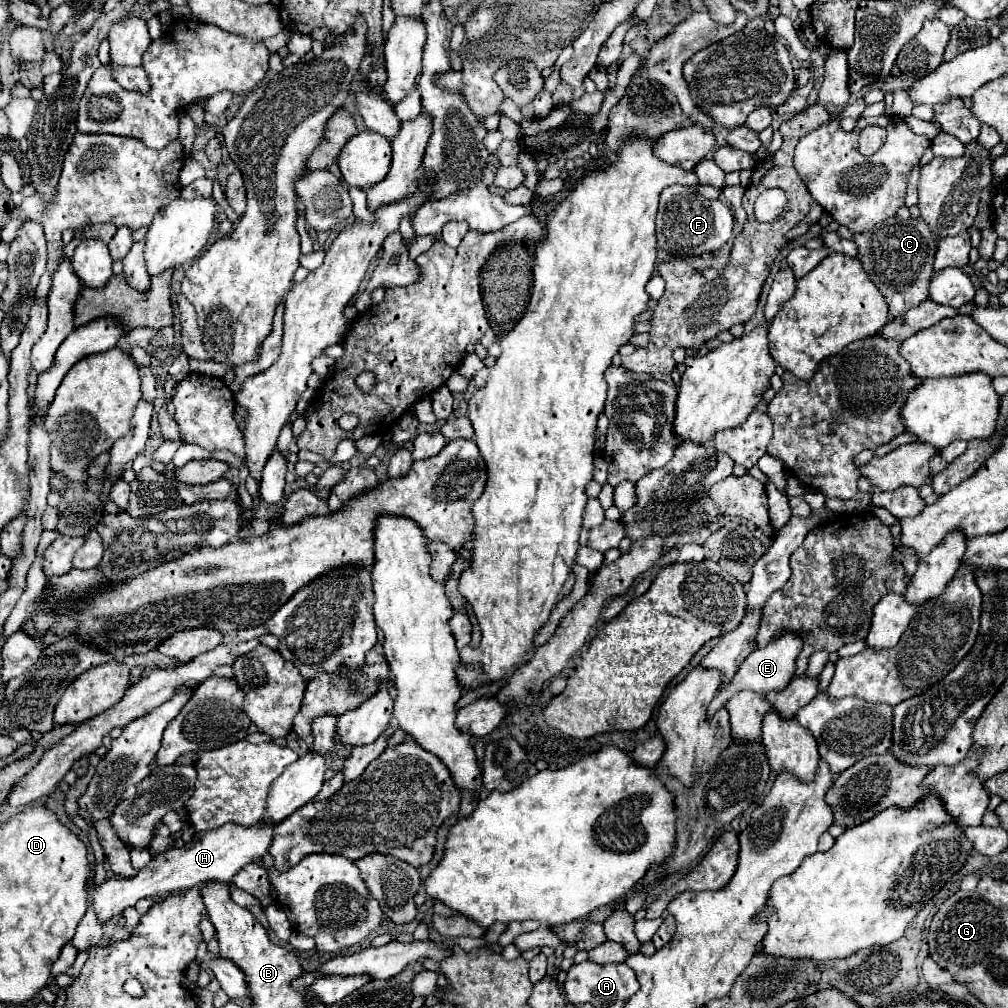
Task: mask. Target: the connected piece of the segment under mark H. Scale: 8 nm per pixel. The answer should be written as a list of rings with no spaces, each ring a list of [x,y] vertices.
[[[225,824],[221,828],[195,834],[183,848],[171,848],[165,854],[155,856],[143,870],[139,870],[135,878],[111,878],[99,886],[93,884],[93,906],[99,922],[107,922],[125,908],[135,906],[141,898],[153,896],[153,900],[159,902],[177,890],[203,886],[207,882],[229,882],[245,864],[261,858],[269,850],[271,836],[271,824],[255,824],[251,828]]]

